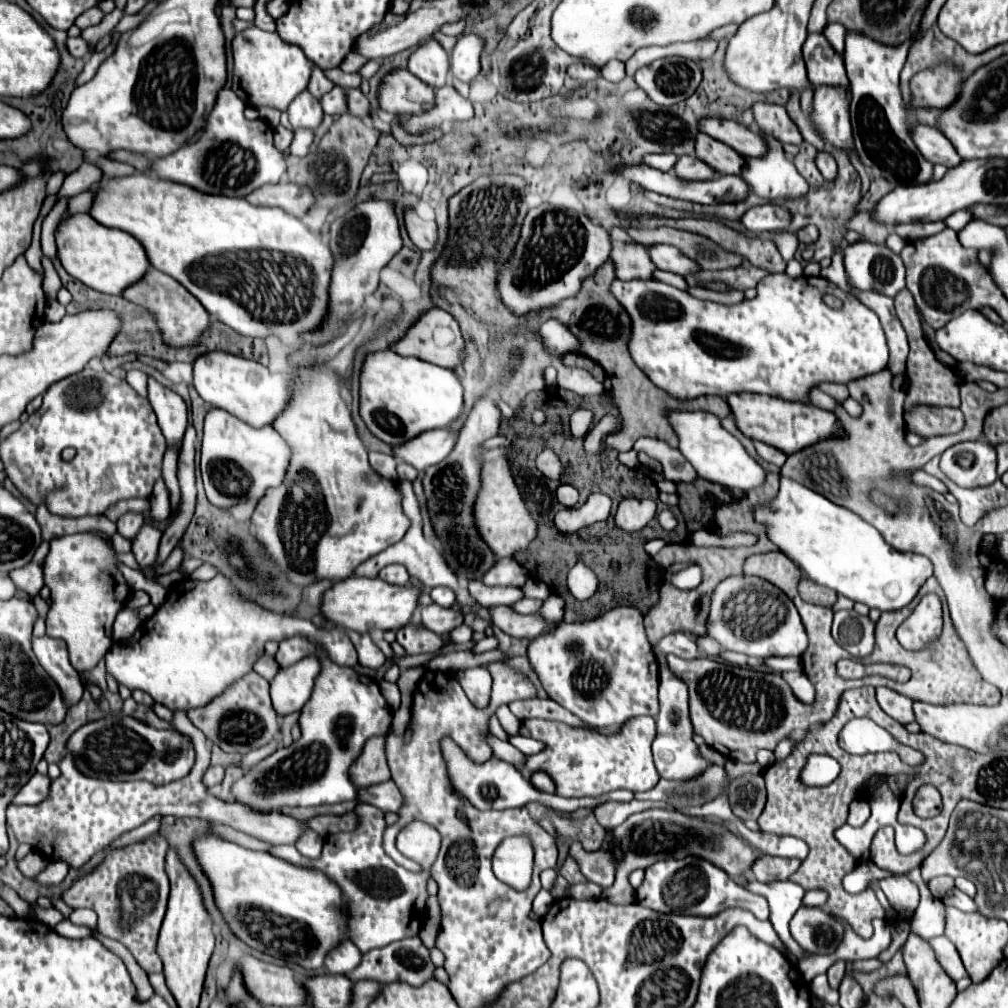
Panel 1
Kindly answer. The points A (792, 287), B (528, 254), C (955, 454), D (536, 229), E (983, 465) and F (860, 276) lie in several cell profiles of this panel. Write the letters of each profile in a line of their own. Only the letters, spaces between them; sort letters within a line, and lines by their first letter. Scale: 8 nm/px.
A
B D
C E
F

